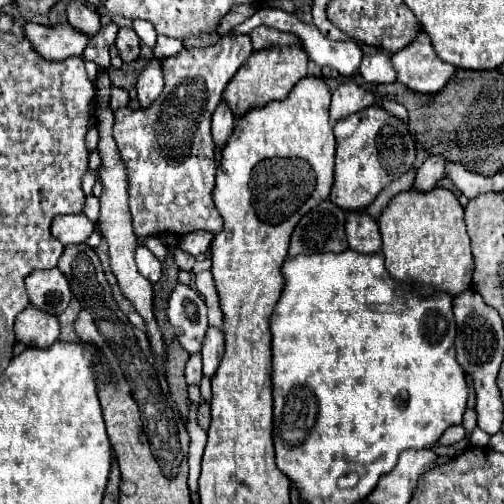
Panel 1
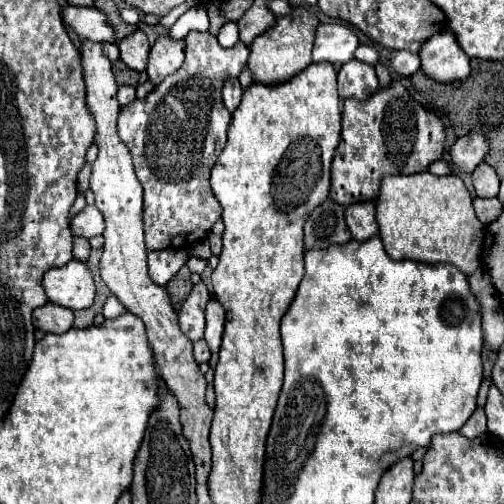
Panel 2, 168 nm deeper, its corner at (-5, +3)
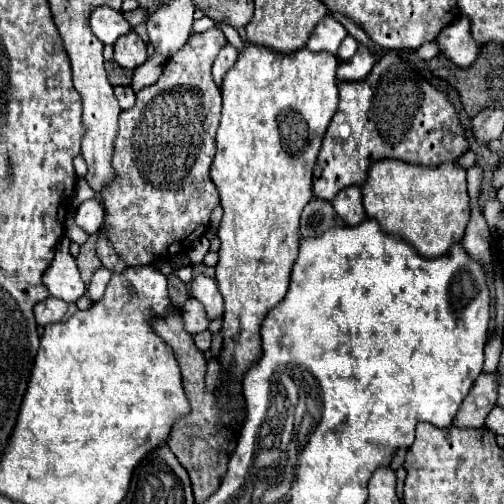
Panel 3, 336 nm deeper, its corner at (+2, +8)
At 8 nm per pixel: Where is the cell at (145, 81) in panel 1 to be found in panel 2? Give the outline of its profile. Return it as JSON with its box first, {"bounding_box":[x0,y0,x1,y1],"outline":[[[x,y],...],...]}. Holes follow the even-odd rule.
{"bounding_box":[147,35,183,85],"outline":[[[161,35],[149,53],[147,79],[153,85],[159,85],[167,75],[175,73],[183,65],[183,41],[171,41],[167,35]]]}

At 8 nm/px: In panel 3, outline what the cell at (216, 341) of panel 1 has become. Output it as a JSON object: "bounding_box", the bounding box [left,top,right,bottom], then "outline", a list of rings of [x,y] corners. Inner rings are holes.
{"bounding_box":[192,274,224,318],"outline":[[[198,274],[192,280],[192,296],[204,304],[208,318],[220,318],[224,314],[224,302],[222,302],[222,294],[218,290],[218,284],[214,278],[206,276],[206,274]]]}

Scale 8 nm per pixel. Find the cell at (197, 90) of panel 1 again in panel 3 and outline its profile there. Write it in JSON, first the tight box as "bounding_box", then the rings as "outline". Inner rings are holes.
{"bounding_box":[102,28,226,266],"outline":[[[218,28],[202,34],[192,34],[176,56],[168,58],[162,76],[156,84],[136,92],[132,110],[120,114],[120,130],[114,140],[112,168],[114,180],[102,190],[102,204],[106,208],[104,230],[114,252],[124,258],[128,266],[144,266],[160,258],[170,258],[190,248],[200,238],[210,222],[210,212],[220,204],[218,190],[210,178],[210,164],[216,154],[216,128],[220,122],[222,96],[212,80],[212,64],[226,44]]]}

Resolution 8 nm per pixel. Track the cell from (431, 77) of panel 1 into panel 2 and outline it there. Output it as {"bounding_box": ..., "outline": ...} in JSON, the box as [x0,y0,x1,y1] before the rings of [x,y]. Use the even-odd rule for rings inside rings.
{"bounding_box":[419,29,469,83],"outline":[[[449,29],[435,33],[423,47],[419,49],[421,71],[439,83],[461,81],[469,75],[469,57],[457,45],[457,39]]]}

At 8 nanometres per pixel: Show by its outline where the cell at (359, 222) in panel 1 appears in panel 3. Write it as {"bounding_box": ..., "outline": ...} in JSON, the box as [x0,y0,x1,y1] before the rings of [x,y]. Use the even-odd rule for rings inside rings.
{"bounding_box":[332,186,366,226],"outline":[[[348,186],[344,188],[334,200],[332,200],[338,216],[348,224],[356,226],[366,218],[366,212],[362,208],[362,194],[358,186]]]}

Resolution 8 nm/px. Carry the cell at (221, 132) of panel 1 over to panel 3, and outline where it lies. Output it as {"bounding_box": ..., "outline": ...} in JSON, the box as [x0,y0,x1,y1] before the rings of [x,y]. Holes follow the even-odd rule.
{"bounding_box":[212,44,238,86],"outline":[[[224,44],[224,50],[220,50],[220,54],[218,54],[216,62],[214,62],[214,68],[212,68],[216,86],[222,84],[222,78],[228,72],[228,68],[232,68],[232,64],[236,62],[236,56],[238,56],[238,50],[232,44]]]}

